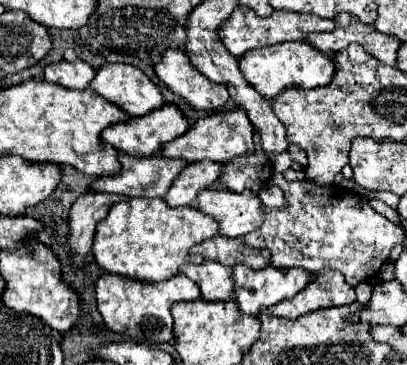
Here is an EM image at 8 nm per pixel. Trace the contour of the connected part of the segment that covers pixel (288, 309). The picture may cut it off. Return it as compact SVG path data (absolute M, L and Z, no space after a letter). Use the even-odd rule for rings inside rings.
M327 270L323 274L313 274L305 290L301 290L293 300L283 300L277 306L269 308L269 312L279 318L297 318L319 308L351 304L355 298L355 290L345 282L343 274Z

